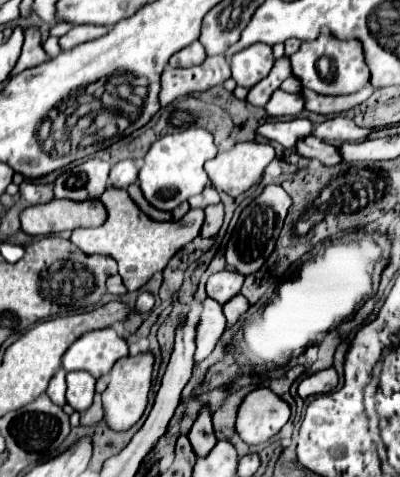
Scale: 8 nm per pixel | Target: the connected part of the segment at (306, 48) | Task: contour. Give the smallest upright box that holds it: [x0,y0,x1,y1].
[291,33,369,95]

